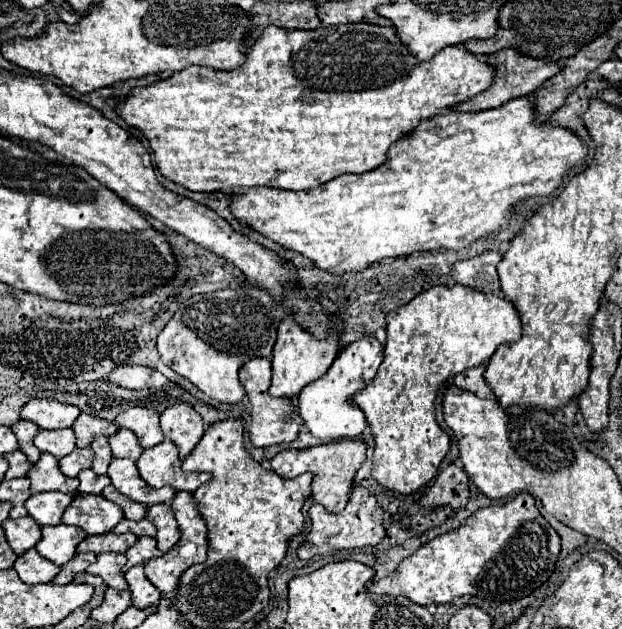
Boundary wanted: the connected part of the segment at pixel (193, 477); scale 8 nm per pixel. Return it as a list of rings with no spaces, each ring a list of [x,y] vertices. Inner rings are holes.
[[[164,440],[164,442],[144,450],[142,456],[138,458],[136,466],[138,466],[142,480],[152,488],[174,486],[176,490],[194,492],[196,488],[200,488],[202,484],[206,484],[212,478],[206,472],[200,472],[200,474],[182,472],[178,448],[170,440]]]

